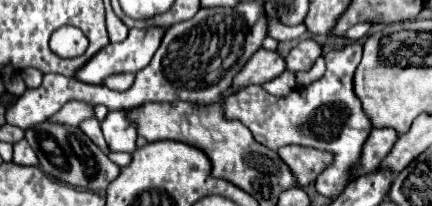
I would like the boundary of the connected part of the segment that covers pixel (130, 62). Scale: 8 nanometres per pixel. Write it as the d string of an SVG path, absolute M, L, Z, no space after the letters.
M132 28L128 38L120 44L108 44L76 74L78 80L88 84L102 84L106 76L122 72L138 72L152 60L158 50L166 28Z

